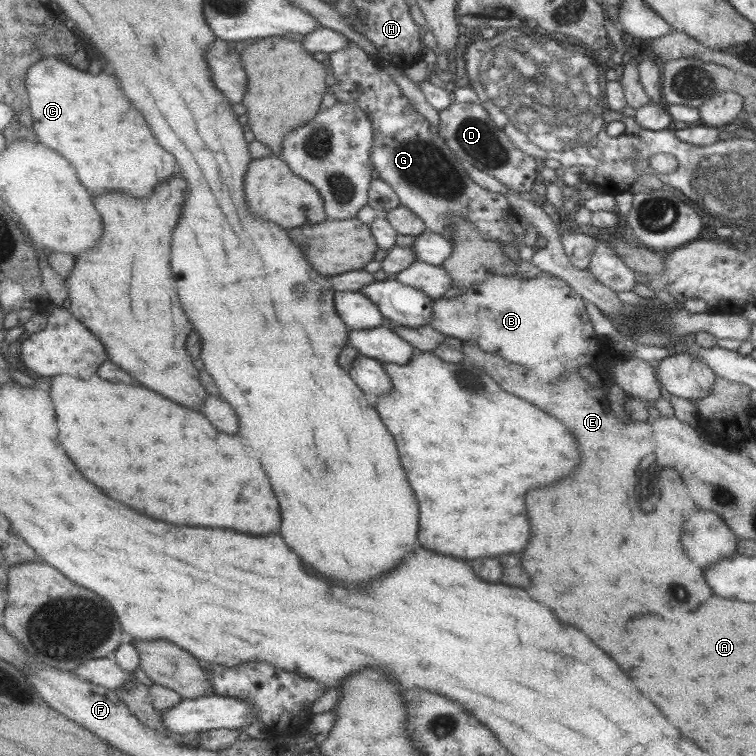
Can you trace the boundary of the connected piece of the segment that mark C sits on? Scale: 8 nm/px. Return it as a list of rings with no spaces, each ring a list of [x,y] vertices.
[[[49,56],[29,66],[24,82],[37,140],[65,156],[89,192],[121,190],[141,198],[157,182],[177,172],[175,158],[157,144],[143,116],[121,92],[115,76],[103,72],[93,76]]]

